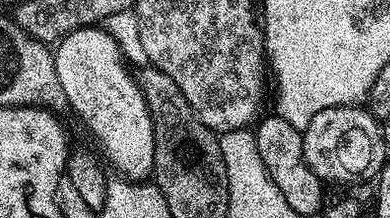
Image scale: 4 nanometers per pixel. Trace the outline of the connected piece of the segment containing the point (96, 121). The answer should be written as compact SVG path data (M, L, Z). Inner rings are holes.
M89 27L75 29L60 38L54 52L58 67L58 83L62 83L67 108L72 108L80 116L81 123L96 136L97 143L104 148L105 155L117 169L116 173L121 178L133 182L143 182L151 178L154 167L154 127L150 111L146 107L144 93L140 90L139 80L128 70L119 43L104 30L104 27Z

